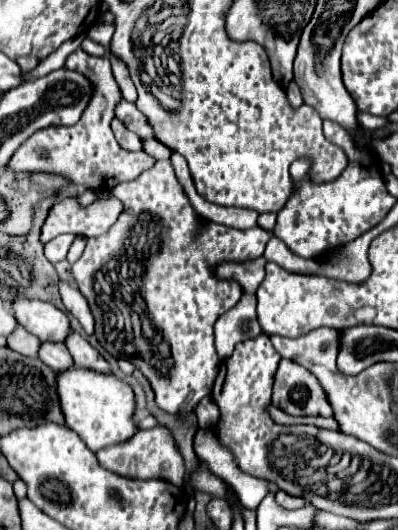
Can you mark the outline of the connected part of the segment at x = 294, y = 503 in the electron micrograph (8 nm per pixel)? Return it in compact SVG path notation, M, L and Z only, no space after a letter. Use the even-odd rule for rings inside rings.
M278 492L276 494L276 502L286 508L286 510L296 510L296 508L302 508L306 502L302 498L294 498L294 496L288 496L286 492Z

